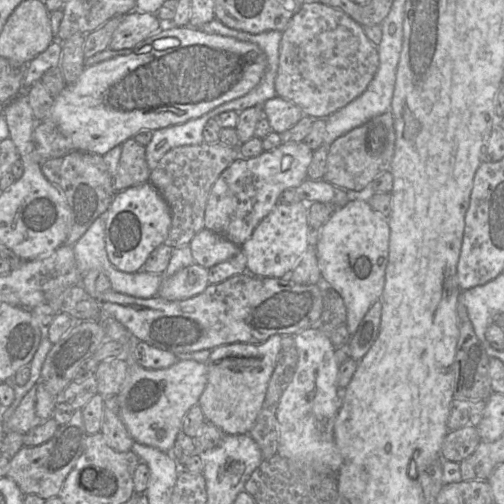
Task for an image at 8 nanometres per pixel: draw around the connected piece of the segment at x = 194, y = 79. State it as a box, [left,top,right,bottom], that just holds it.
[50,26,268,156]

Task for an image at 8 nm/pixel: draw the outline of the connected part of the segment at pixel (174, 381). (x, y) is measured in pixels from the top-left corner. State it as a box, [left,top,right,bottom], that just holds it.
[116,351,207,453]

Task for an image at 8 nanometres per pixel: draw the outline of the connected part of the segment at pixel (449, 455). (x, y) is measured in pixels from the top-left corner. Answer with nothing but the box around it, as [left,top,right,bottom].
[441,426,481,463]

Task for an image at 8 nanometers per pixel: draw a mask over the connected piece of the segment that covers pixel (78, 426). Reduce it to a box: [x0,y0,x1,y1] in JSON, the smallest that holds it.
[6,410,87,500]

